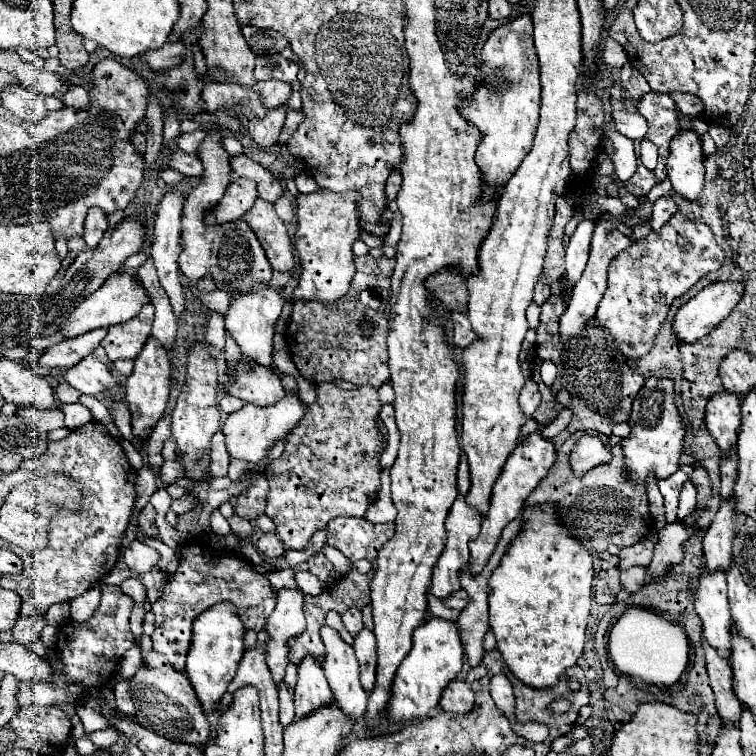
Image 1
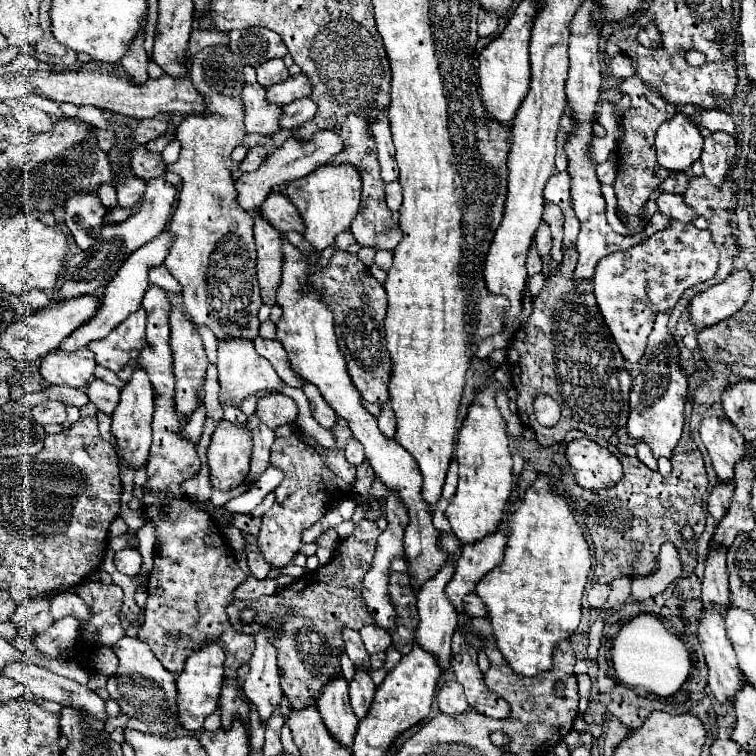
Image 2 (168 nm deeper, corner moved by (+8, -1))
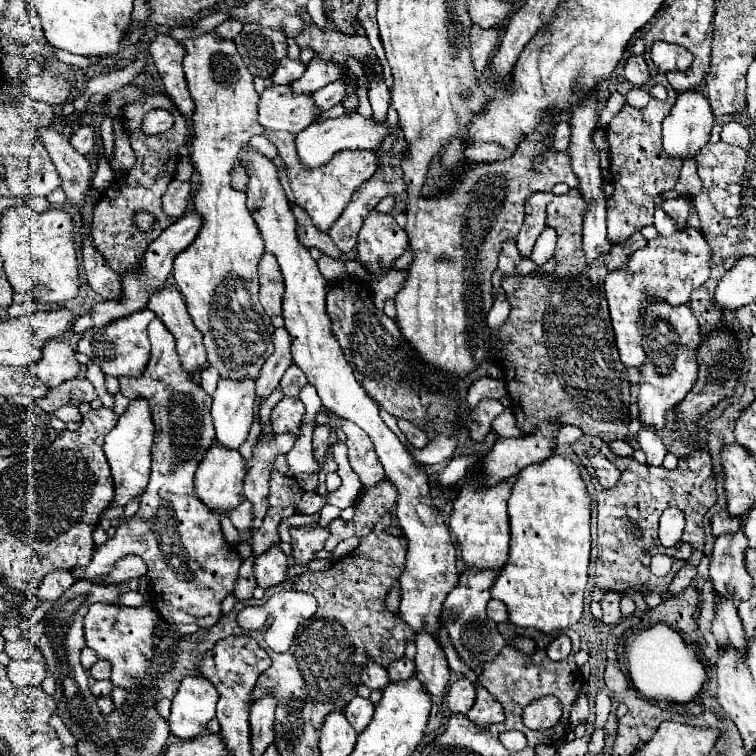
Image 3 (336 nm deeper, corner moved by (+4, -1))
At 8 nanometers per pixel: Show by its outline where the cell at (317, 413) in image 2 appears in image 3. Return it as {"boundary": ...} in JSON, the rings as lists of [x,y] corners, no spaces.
{"boundary":[[[330,416],[332,422],[336,422],[348,436],[348,462],[352,466],[352,470],[358,474],[360,482],[364,488],[372,488],[378,482],[384,480],[384,470],[382,464],[378,462],[378,456],[374,454],[374,446],[370,442],[370,436],[366,432],[362,432],[362,428],[358,428],[356,424],[342,420],[338,416]]]}

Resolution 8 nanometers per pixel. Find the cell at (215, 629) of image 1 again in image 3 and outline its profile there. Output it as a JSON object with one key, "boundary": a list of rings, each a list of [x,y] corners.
{"boundary":[[[200,676],[184,678],[174,700],[172,714],[168,718],[170,734],[180,740],[192,740],[206,732],[206,724],[214,718],[218,702],[216,686]]]}

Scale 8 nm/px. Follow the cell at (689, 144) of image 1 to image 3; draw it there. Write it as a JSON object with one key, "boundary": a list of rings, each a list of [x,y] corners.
{"boundary":[[[702,92],[678,94],[670,116],[662,124],[666,154],[680,158],[696,156],[708,142],[714,122],[710,102]]]}

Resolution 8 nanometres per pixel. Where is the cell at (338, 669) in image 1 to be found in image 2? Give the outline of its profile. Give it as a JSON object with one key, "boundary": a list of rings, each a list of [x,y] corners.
{"boundary":[[[344,676],[334,678],[328,686],[322,686],[322,694],[316,700],[316,706],[322,714],[322,720],[330,734],[344,746],[352,746],[358,718],[352,712],[350,698],[348,698],[348,682]]]}

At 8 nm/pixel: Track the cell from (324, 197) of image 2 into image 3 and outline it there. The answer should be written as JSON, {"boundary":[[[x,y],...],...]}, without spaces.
{"boundary":[[[266,130],[268,140],[278,148],[282,162],[286,164],[286,174],[290,178],[290,186],[296,198],[296,204],[302,206],[302,210],[308,212],[308,216],[312,218],[312,222],[326,232],[342,214],[342,210],[346,208],[346,204],[352,198],[352,192],[368,178],[372,178],[372,174],[378,168],[378,156],[374,152],[364,152],[364,150],[342,150],[338,154],[334,154],[334,158],[326,164],[326,166],[318,166],[314,170],[306,170],[300,162],[298,162],[298,154],[294,150],[294,138],[296,134],[286,134],[286,132],[274,132],[274,130]]]}

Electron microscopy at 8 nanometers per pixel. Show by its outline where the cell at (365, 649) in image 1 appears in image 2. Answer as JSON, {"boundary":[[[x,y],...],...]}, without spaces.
{"boundary":[[[356,668],[356,674],[354,674],[354,680],[350,682],[350,704],[354,708],[354,714],[358,718],[364,718],[370,704],[372,704],[372,698],[374,698],[374,682],[370,678],[370,670],[368,668]]]}

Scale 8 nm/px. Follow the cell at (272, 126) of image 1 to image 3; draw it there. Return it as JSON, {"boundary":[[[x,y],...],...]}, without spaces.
{"boundary":[[[234,164],[234,170],[232,170],[232,186],[234,190],[244,190],[248,184],[248,174],[246,174],[246,168],[242,164]]]}

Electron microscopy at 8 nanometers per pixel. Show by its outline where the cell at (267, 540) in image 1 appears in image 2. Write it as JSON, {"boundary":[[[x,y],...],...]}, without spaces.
{"boundary":[[[250,552],[248,554],[248,568],[250,568],[250,572],[256,576],[256,578],[266,578],[268,576],[268,572],[272,570],[272,566],[270,566],[270,562],[266,562],[266,558],[262,558],[262,554],[258,554],[258,552]]]}

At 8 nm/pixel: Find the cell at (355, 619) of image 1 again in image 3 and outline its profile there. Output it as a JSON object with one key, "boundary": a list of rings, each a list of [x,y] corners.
{"boundary":[[[368,662],[366,668],[362,670],[362,682],[364,682],[370,690],[380,690],[380,692],[382,692],[392,680],[390,680],[388,672],[386,672],[382,666],[378,666],[378,664],[374,664],[374,662]]]}

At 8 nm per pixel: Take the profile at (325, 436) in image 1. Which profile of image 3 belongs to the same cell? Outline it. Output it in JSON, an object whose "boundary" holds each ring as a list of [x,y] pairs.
{"boundary":[[[278,546],[270,548],[270,552],[254,560],[254,578],[258,586],[264,590],[282,584],[286,580],[286,572],[288,572],[288,556]]]}

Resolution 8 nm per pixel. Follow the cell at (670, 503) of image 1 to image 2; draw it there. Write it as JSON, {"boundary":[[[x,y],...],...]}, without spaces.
{"boundary":[[[636,444],[636,450],[638,450],[638,458],[640,458],[650,470],[658,470],[658,464],[656,464],[656,460],[652,458],[652,452],[650,452],[650,448],[648,448],[646,444]]]}

